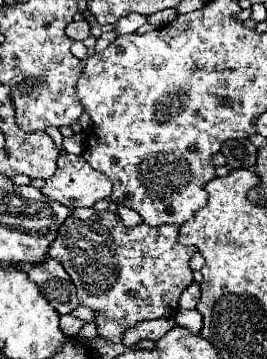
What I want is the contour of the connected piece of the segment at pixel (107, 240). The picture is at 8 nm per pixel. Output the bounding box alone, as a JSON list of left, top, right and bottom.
[49,209,197,343]

